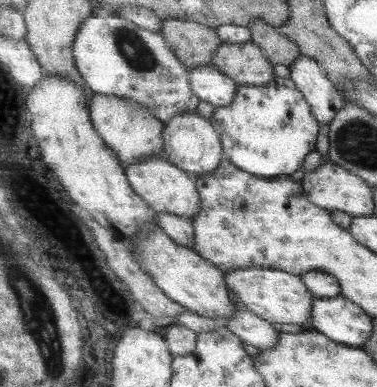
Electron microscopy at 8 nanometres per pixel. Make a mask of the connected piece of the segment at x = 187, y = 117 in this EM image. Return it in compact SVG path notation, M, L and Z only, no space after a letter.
M185 112L165 123L163 156L196 178L217 169L224 158L222 139L211 119L198 113Z

